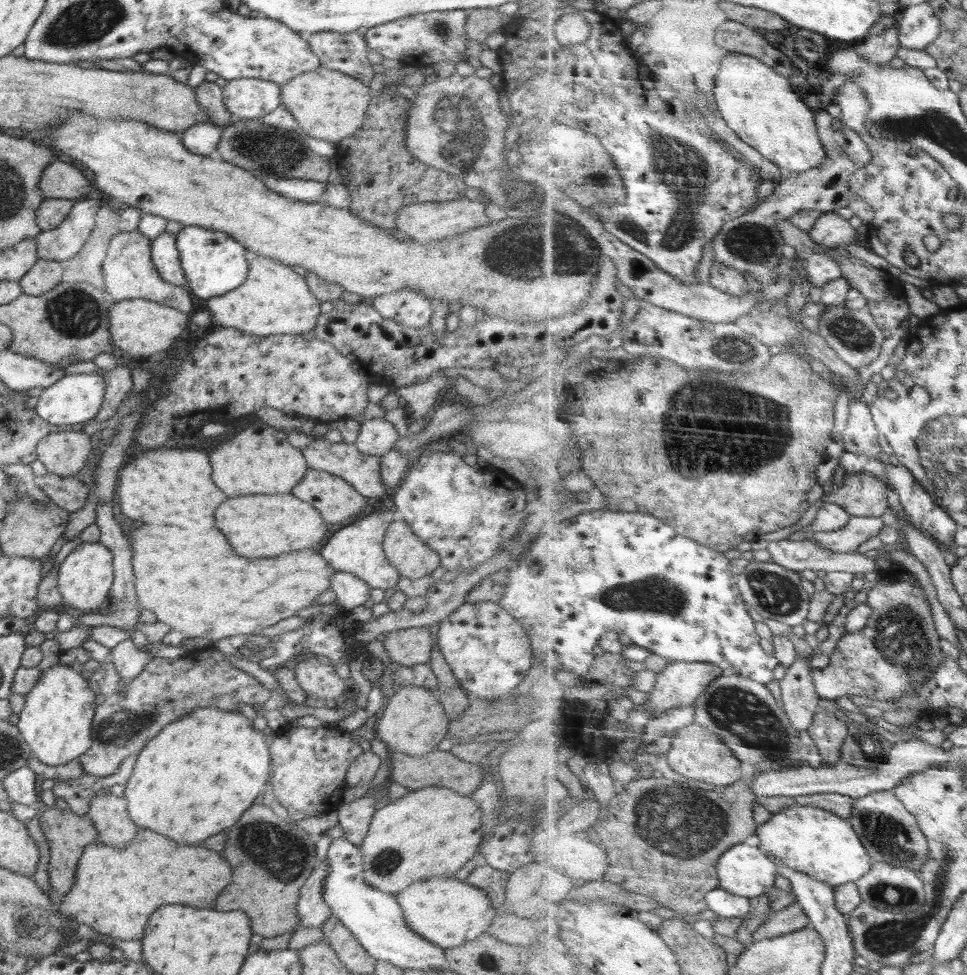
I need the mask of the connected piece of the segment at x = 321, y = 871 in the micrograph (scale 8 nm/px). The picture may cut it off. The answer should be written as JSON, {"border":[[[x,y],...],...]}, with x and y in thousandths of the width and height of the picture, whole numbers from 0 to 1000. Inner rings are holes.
{"border":[[[333,883],[327,887],[319,903],[309,915],[308,927],[306,934],[310,941],[309,948],[314,952],[332,951],[341,939],[343,932],[335,926],[334,909],[337,898],[339,898],[341,887],[339,883]]]}

